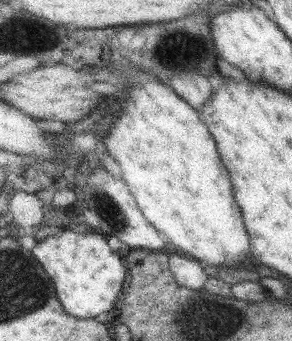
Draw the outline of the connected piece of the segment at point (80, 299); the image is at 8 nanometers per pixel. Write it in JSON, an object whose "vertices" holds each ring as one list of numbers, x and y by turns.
{"vertices":[[63,228,59,235,41,240,32,253,53,280,57,299,69,316,77,319,96,318,115,308,119,294,123,292,128,270,125,260,111,250,106,235,91,228,89,234]]}

